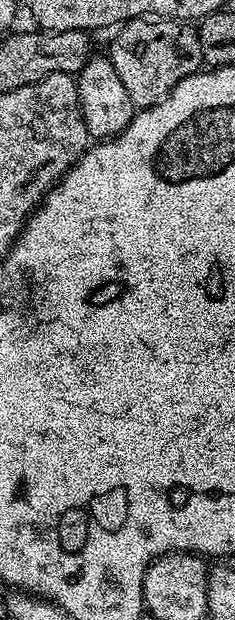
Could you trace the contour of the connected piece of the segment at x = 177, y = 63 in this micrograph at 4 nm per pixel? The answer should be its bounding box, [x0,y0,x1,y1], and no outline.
[106,19,204,110]

